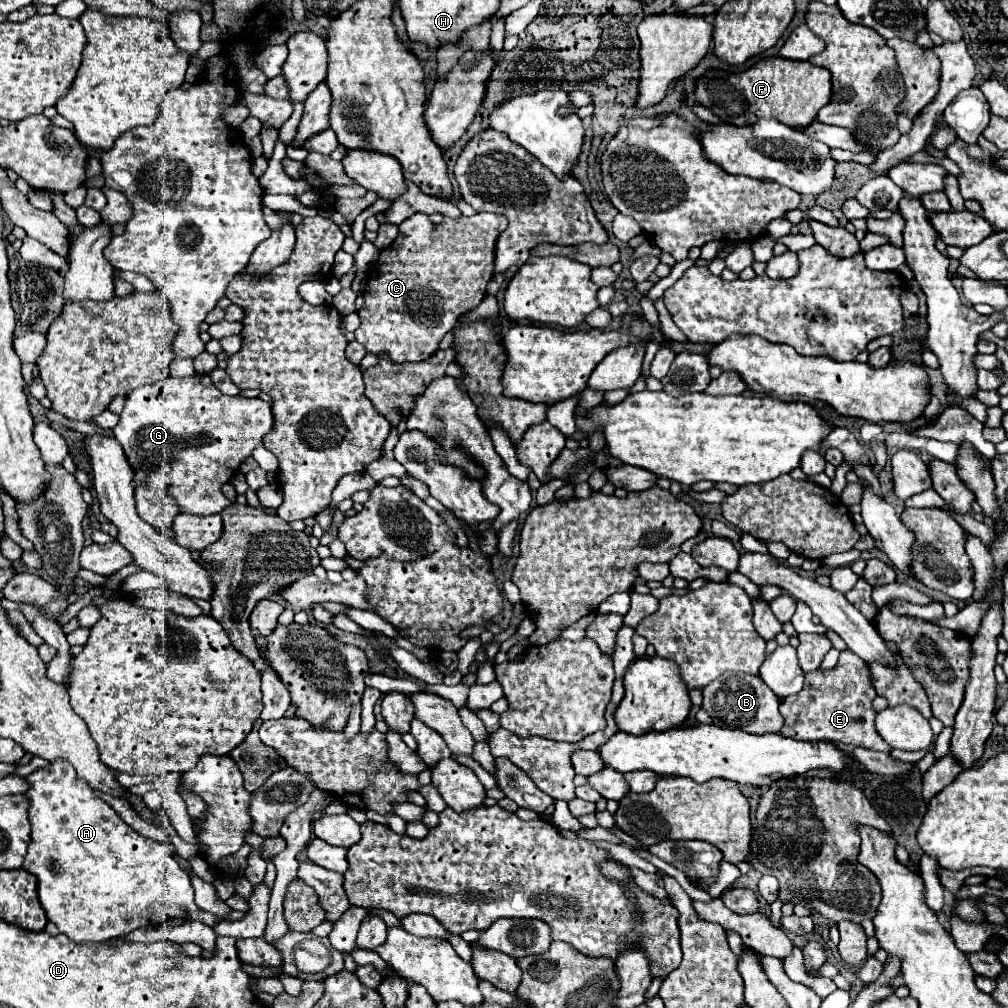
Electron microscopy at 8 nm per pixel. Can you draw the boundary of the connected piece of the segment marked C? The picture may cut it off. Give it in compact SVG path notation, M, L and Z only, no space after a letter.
M414 213L412 217L408 217L402 225L400 225L400 233L398 237L392 241L390 247L382 249L380 255L378 255L378 261L370 267L368 271L368 281L366 281L366 289L364 289L364 307L358 311L360 315L360 327L354 331L354 337L358 343L362 343L366 347L368 353L382 353L386 351L390 355L390 359L394 363L404 363L404 361L424 361L428 359L432 353L436 353L438 349L438 343L440 339L456 325L458 317L468 311L468 309L474 309L480 305L480 301L486 297L486 285L490 281L490 277L494 275L494 259L496 259L496 241L500 237L500 233L506 229L506 217L504 215L496 215L496 213L476 213L474 217L462 217L458 221L452 221L452 219L444 219L442 223L434 225L428 221L428 215L424 213Z

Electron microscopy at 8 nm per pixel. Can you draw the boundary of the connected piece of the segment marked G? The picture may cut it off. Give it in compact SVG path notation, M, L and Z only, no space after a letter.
M194 373L188 377L166 377L154 385L134 389L126 397L120 421L112 431L134 469L134 483L148 483L152 489L170 491L180 505L180 513L212 515L230 505L230 499L220 491L222 485L228 483L240 463L248 459L258 445L262 445L262 437L272 429L272 425L274 417L266 401L246 399L242 395L222 395L208 375Z

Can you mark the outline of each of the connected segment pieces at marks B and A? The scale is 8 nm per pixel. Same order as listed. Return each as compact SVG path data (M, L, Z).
M724 673L716 681L706 685L702 693L704 693L702 709L708 711L714 723L720 727L734 727L746 733L780 733L784 725L784 719L778 711L780 699L756 675Z
M52 761L48 767L38 769L24 777L30 785L26 797L30 801L28 819L32 825L32 841L22 869L38 879L38 899L60 933L68 935L76 943L98 943L110 941L138 927L156 927L170 919L200 921L208 927L218 925L222 919L202 911L194 903L194 889L188 873L184 873L164 843L146 839L128 827L120 815L102 801L94 789L76 777L76 771L68 761Z

